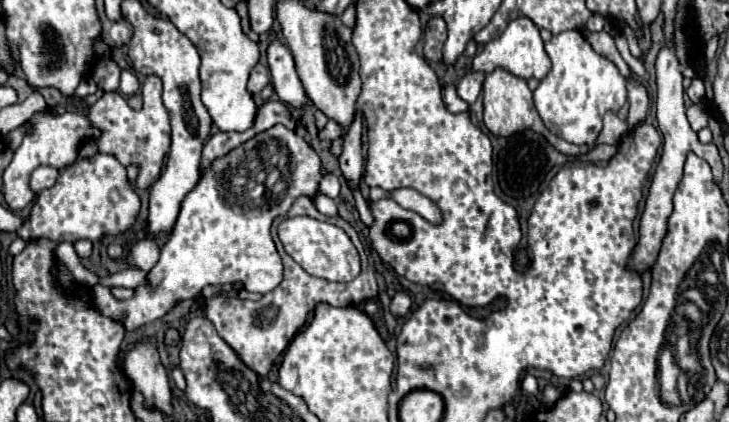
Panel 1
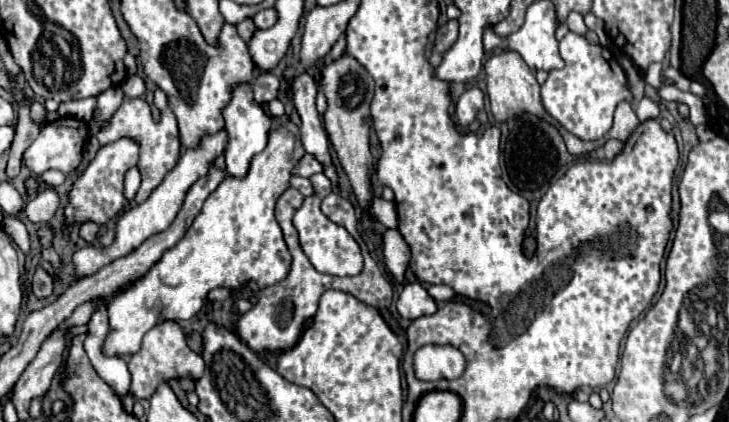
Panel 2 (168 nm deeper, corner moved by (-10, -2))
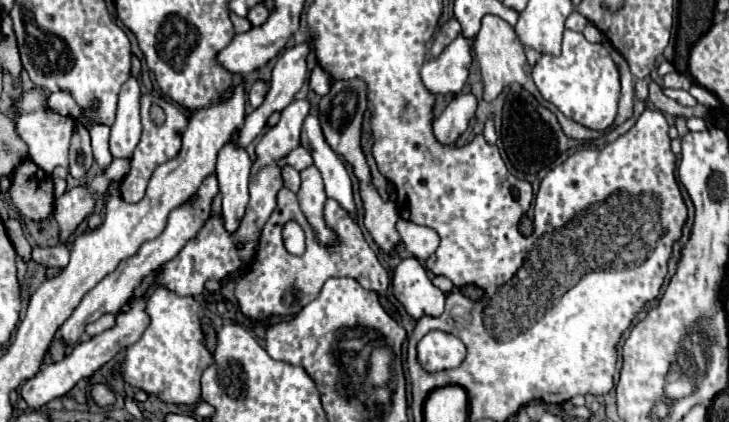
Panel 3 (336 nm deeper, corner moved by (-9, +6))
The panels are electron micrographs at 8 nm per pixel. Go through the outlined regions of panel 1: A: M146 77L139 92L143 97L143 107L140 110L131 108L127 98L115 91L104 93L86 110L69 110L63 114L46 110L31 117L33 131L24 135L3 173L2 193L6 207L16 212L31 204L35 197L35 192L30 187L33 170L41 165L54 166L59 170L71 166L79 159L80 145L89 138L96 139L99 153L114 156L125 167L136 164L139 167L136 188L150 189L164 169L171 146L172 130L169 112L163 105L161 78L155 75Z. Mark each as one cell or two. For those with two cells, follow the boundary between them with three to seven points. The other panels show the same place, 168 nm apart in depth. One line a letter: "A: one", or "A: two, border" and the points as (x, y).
A: two, border (86, 109), (88, 119), (101, 133), (97, 139)

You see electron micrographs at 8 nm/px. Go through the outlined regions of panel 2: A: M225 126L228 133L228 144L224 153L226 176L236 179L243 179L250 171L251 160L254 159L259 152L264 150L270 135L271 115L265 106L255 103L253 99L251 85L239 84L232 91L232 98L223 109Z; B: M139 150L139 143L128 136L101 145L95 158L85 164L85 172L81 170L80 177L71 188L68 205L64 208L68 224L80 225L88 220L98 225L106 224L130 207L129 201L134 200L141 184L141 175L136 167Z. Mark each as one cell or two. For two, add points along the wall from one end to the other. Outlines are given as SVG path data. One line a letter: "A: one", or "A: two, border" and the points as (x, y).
A: one
B: two, border (135, 167), (132, 166), (124, 174), (122, 180), (123, 194), (129, 200)

